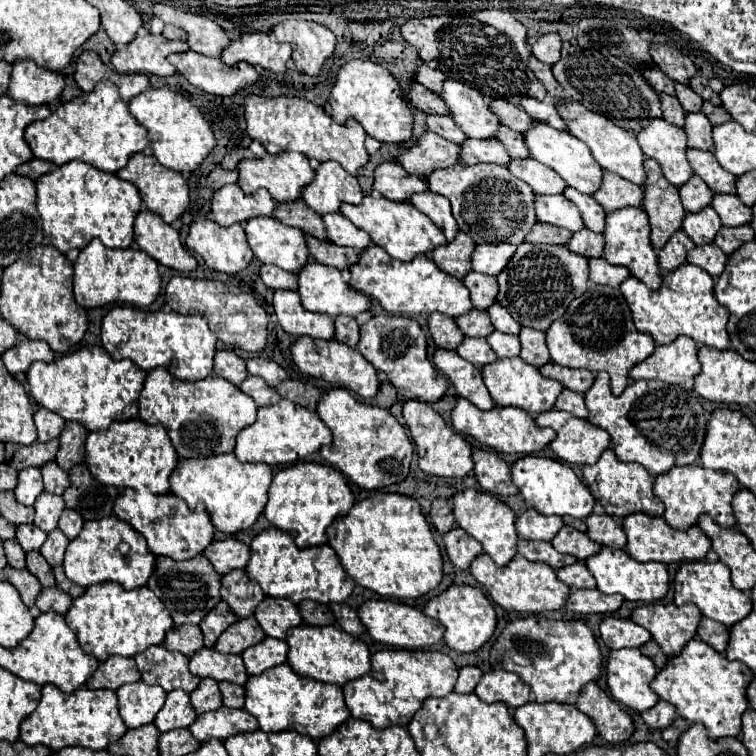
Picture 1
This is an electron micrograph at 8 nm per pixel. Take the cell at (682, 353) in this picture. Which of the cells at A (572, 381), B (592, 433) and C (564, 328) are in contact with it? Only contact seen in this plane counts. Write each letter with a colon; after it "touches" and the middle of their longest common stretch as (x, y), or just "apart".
A: apart
B: apart
C: touches (640, 362)

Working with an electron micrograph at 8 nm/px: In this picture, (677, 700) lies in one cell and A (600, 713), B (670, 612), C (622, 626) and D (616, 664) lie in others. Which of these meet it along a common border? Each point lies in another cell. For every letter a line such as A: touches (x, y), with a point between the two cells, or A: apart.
A: apart
B: touches (683, 648)
C: apart
D: touches (652, 688)

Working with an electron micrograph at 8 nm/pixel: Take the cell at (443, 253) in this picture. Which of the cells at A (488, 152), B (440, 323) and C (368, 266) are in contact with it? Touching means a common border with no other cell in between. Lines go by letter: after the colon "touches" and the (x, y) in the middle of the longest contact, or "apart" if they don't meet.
A: apart
B: apart
C: touches (445, 272)

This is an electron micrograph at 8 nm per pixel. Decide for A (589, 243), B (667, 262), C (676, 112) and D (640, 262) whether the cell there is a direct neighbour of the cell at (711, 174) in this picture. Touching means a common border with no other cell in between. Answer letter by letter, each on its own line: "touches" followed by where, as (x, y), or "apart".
A: apart
B: apart
C: apart
D: apart

